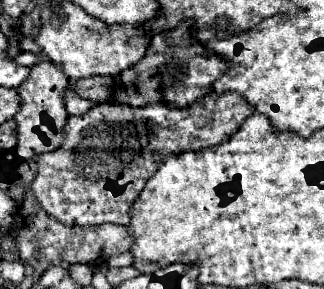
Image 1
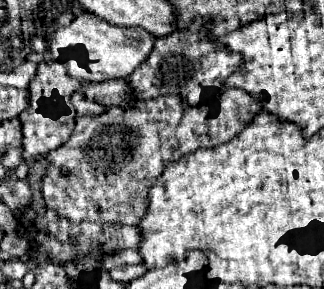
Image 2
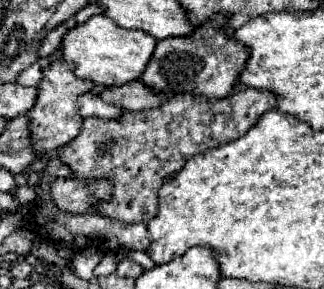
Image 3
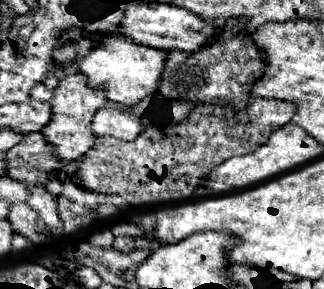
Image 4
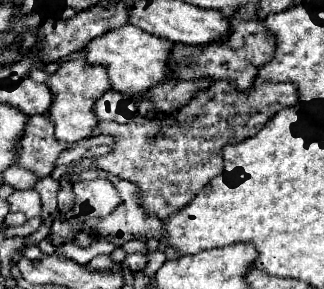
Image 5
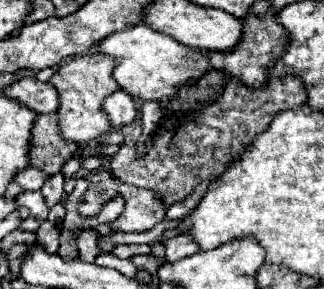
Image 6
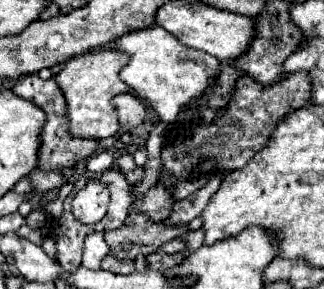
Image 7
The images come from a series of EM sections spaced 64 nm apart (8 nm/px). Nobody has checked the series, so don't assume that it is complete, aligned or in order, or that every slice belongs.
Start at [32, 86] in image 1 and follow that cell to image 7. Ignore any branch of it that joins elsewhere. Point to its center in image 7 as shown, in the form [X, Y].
[89, 83]

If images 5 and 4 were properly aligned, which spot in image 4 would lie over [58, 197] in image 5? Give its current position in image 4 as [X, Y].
[65, 217]

